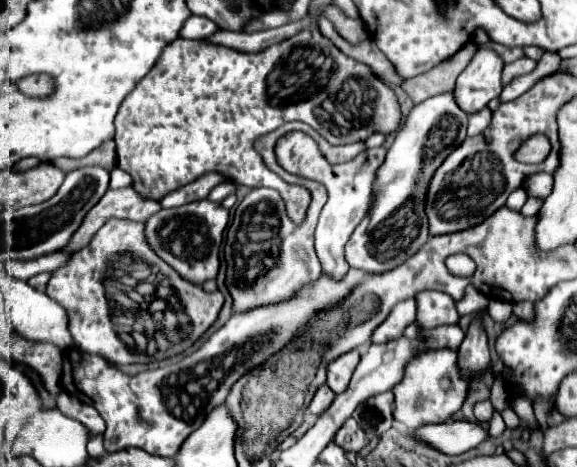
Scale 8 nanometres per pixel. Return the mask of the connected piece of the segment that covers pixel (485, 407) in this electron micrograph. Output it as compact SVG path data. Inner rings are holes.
M479 402L475 406L475 416L479 422L489 422L493 418L493 412L495 412L495 408L491 402Z

